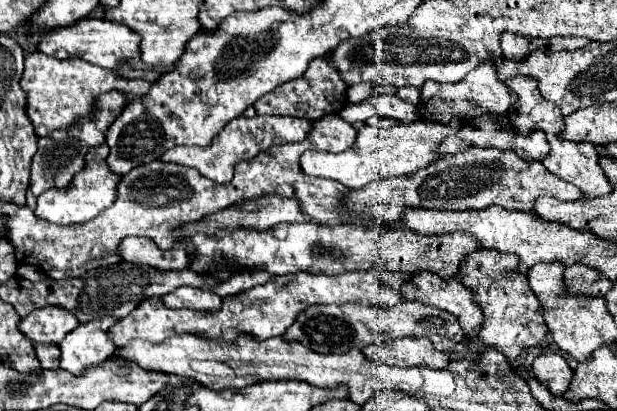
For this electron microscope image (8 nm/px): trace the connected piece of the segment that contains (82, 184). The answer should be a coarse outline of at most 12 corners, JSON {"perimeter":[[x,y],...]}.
{"perimeter":[[107,145],[87,153],[67,191],[37,197],[35,215],[55,225],[95,219],[115,203],[121,175]]}

